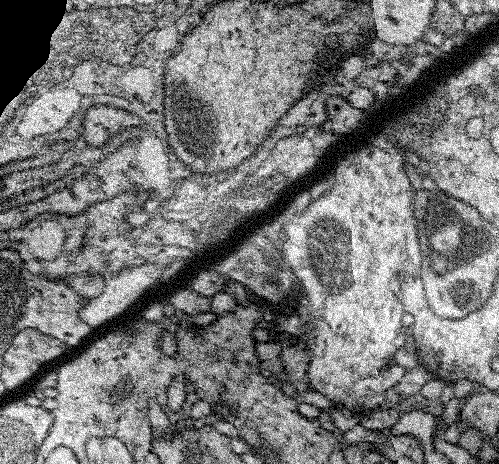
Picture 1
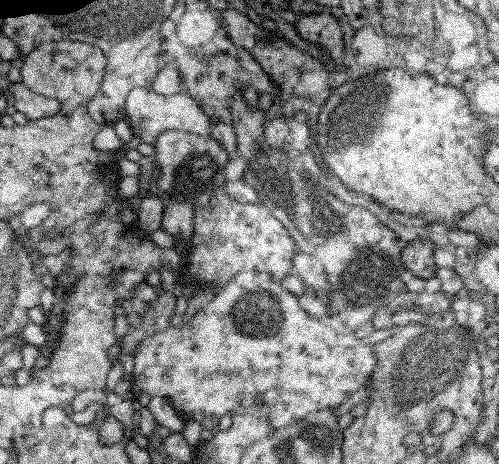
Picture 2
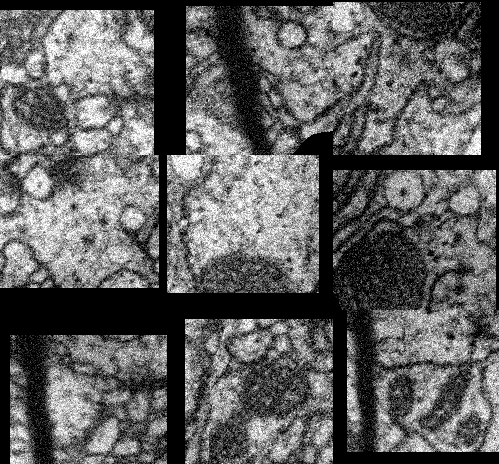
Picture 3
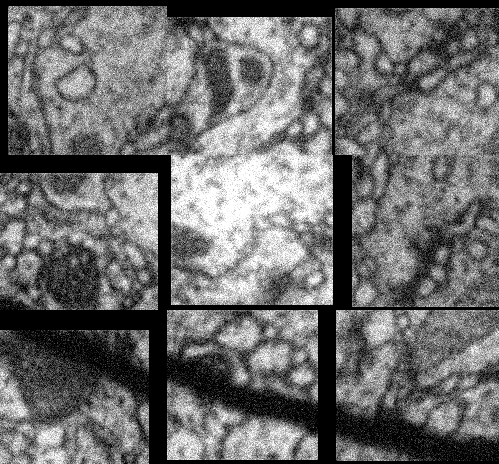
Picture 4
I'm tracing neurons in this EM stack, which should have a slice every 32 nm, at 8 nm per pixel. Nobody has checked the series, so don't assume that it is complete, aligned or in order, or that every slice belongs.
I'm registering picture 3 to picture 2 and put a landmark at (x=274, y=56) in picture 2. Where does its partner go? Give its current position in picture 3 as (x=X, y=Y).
(x=389, y=99)

